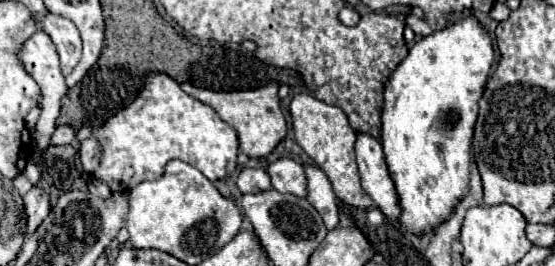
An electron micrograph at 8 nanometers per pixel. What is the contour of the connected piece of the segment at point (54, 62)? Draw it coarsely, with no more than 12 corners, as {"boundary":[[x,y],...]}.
{"boundary":[[37,32],[19,62],[39,84],[41,116],[31,136],[51,146],[61,98],[67,94],[55,44]]}

